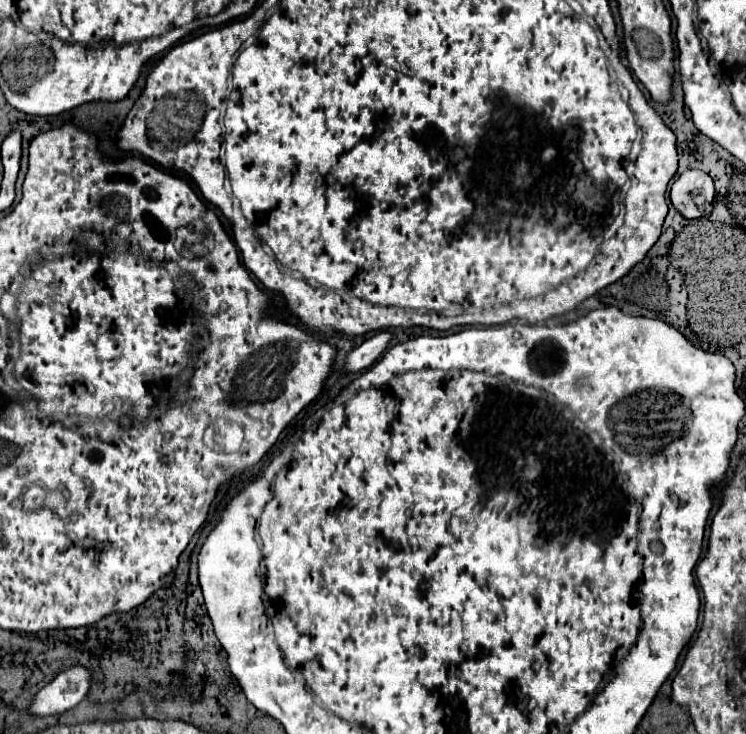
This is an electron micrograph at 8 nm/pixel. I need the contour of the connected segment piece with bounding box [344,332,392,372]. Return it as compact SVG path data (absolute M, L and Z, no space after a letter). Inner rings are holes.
M380 332L374 338L366 340L362 346L354 348L348 356L346 356L346 364L344 364L344 372L360 372L368 366L372 366L376 362L376 358L384 352L384 348L390 342L390 334L388 332Z

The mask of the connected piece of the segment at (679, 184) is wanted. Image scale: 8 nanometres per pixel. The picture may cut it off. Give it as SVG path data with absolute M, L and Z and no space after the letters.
M686 170L680 174L670 190L674 208L684 218L700 218L714 210L714 180L702 170Z

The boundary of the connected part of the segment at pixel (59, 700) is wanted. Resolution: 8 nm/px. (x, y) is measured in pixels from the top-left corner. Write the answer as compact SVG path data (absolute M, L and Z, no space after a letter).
M72 666L54 676L30 704L30 712L36 716L60 714L74 708L90 690L92 672L84 666Z

